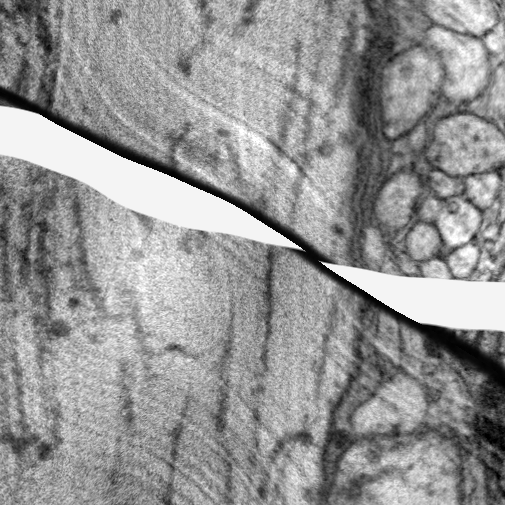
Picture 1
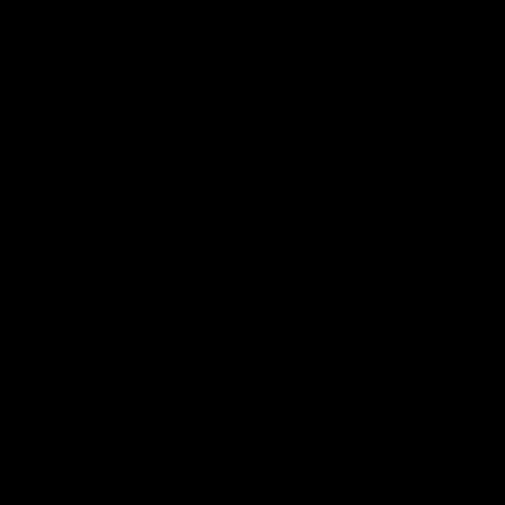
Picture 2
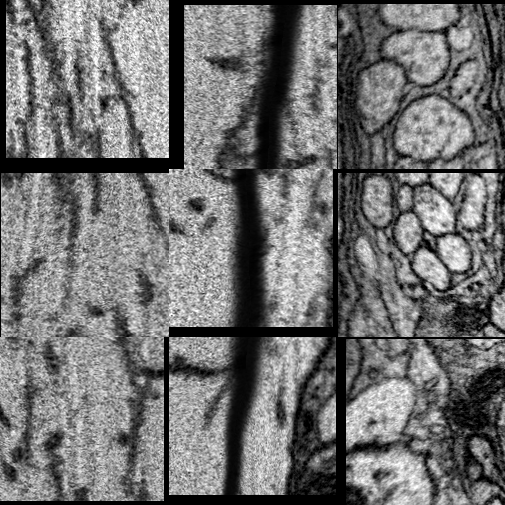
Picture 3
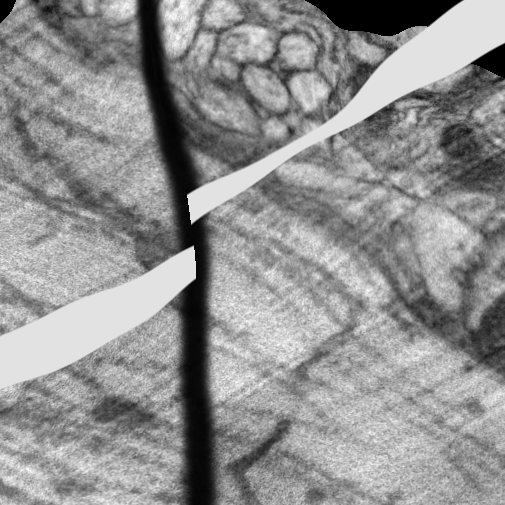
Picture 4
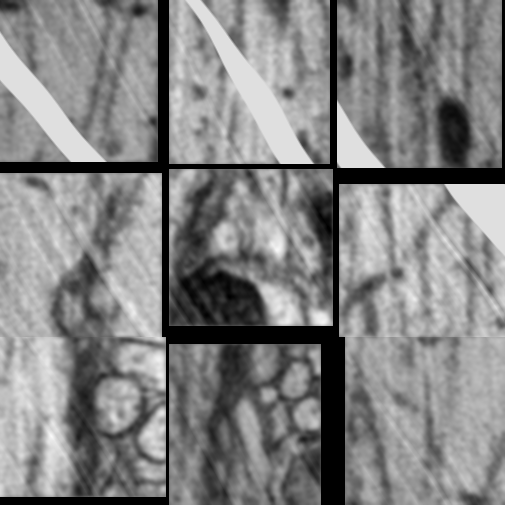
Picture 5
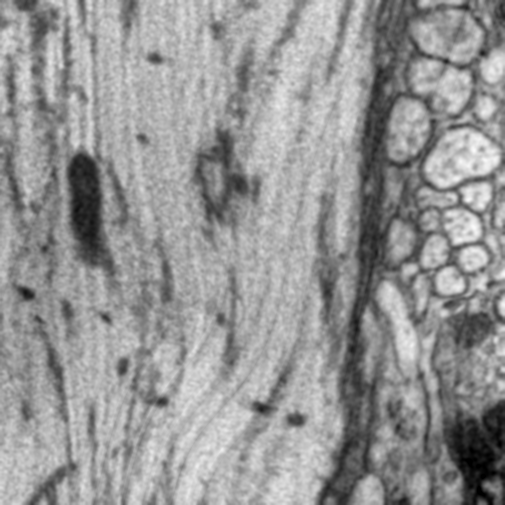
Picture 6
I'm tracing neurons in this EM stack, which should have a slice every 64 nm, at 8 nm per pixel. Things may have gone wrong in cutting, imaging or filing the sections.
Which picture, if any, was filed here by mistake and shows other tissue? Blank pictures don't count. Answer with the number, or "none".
none

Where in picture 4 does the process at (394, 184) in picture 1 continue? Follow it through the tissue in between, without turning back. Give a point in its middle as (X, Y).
(222, 105)

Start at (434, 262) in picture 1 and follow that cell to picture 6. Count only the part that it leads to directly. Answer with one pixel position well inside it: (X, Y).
(450, 281)

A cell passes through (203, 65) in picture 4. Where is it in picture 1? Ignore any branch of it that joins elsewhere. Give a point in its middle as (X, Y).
(445, 188)

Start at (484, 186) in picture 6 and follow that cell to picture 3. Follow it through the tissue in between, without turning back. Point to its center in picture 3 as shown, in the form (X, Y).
(447, 178)

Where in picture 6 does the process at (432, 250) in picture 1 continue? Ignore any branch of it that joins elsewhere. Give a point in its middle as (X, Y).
(435, 253)

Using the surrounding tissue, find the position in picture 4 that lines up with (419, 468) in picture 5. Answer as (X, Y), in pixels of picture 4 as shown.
(264, 380)

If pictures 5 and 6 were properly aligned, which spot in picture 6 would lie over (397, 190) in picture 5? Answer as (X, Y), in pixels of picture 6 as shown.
(69, 371)

